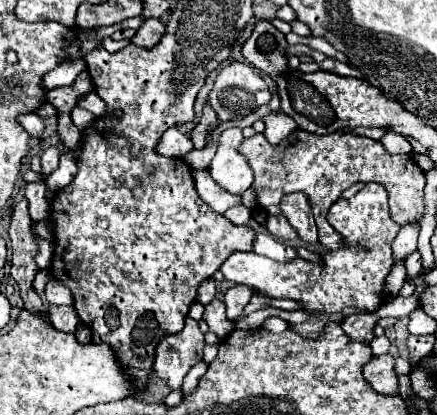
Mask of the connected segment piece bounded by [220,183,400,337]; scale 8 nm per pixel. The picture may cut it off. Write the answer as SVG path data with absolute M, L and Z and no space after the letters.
M366 183L354 197L338 199L328 211L332 227L342 235L346 249L328 251L322 255L324 267L318 267L310 261L296 259L294 263L278 263L262 255L234 253L230 255L220 271L228 281L248 285L254 291L262 291L276 299L296 299L302 301L306 311L318 315L308 323L290 325L302 337L318 337L322 327L330 321L342 321L340 311L344 307L360 307L366 311L376 311L382 305L382 287L384 279L392 269L392 241L398 233L398 225L388 215L388 193L378 183Z

